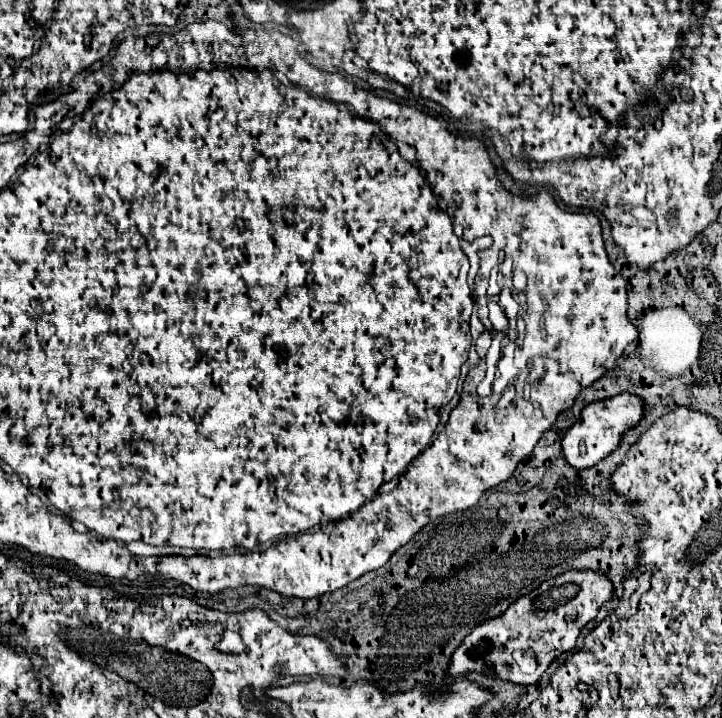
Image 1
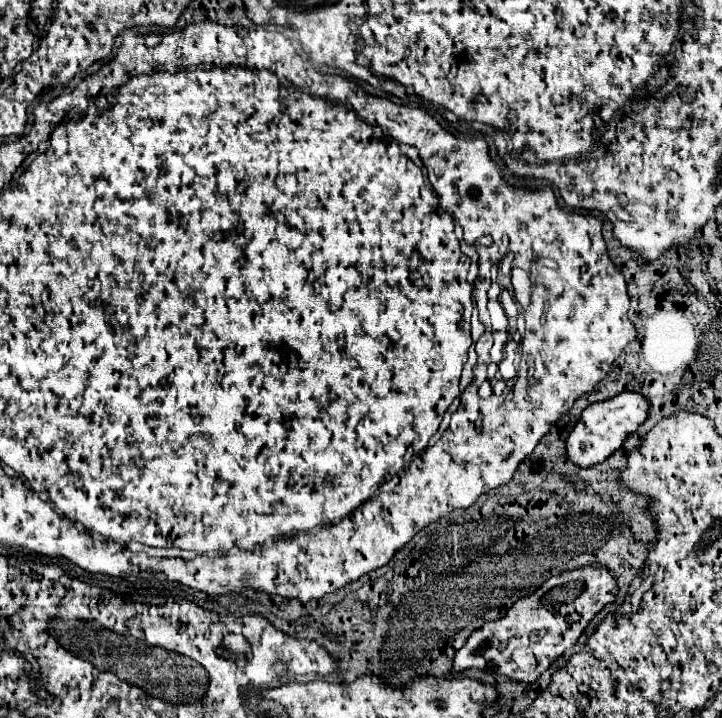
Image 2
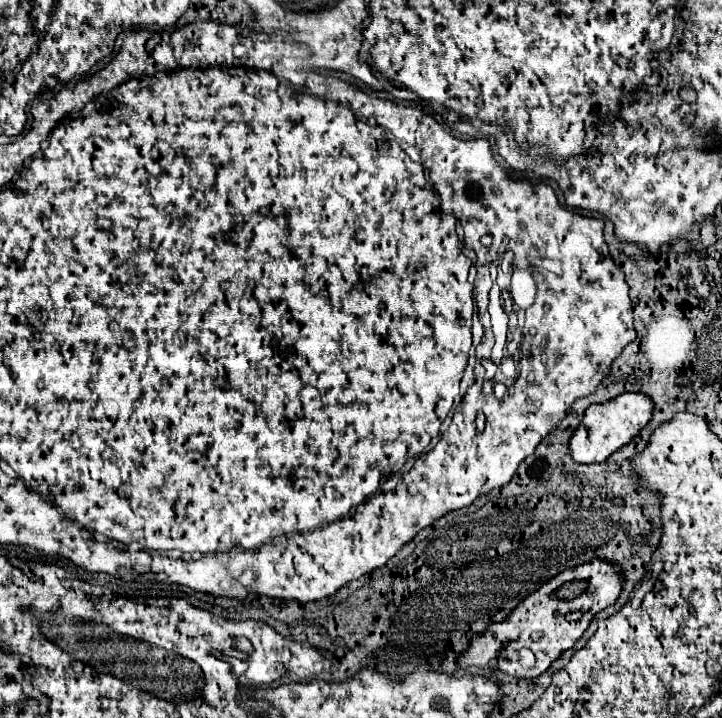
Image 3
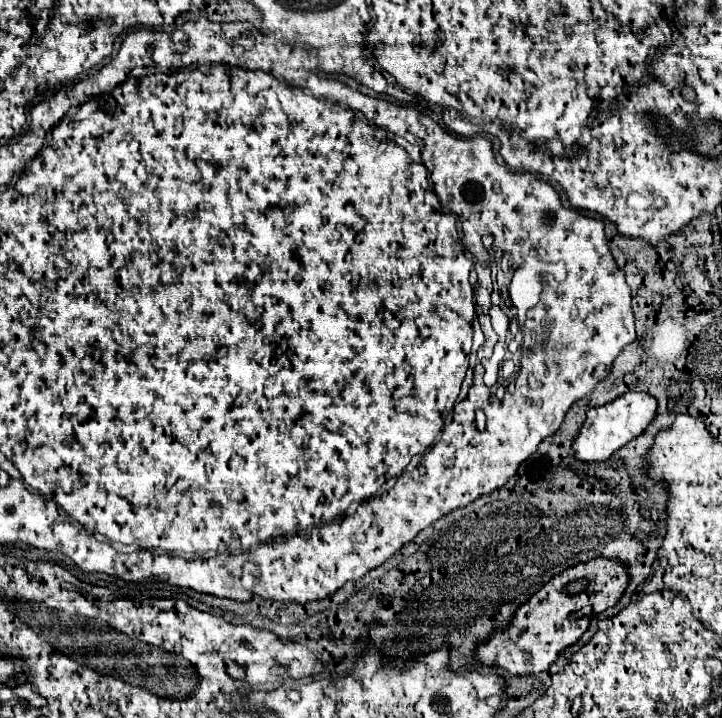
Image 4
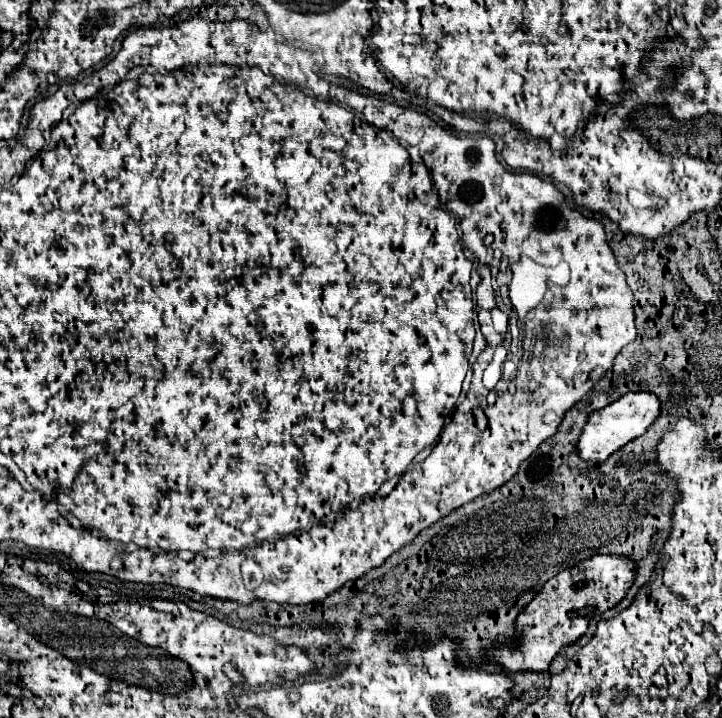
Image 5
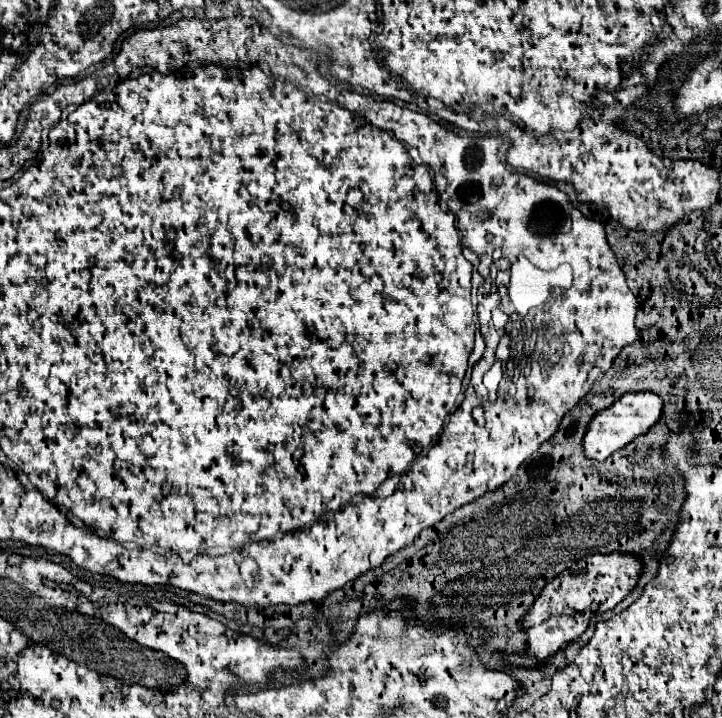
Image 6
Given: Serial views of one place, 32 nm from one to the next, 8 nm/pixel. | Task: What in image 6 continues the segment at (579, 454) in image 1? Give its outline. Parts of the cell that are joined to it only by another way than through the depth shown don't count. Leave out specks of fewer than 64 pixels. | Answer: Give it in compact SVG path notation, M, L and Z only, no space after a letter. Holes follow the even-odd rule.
M630 392L624 394L620 400L616 400L610 408L598 412L594 420L588 426L588 432L584 436L584 452L588 458L594 460L606 460L616 450L624 448L634 438L646 434L662 416L662 398L654 392Z

